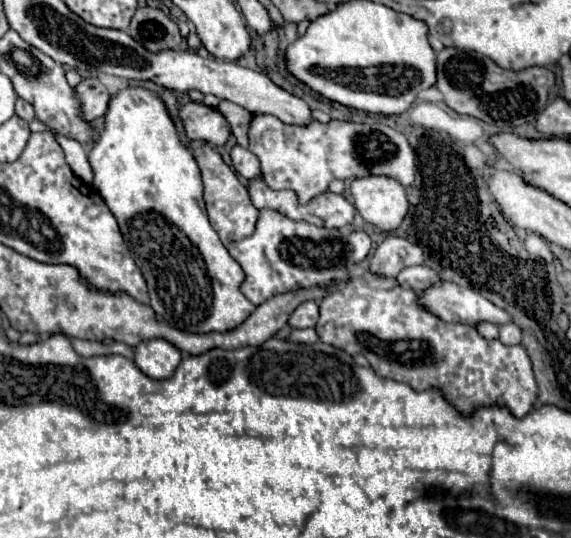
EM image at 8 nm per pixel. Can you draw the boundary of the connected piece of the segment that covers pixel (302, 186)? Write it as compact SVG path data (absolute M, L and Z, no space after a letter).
M254 115L250 121L248 149L260 159L262 179L270 189L292 189L298 201L306 205L312 197L328 191L334 179L356 179L366 175L384 175L408 187L414 181L414 151L408 139L382 123L338 121L320 123L312 119L308 125L288 125L272 115Z

